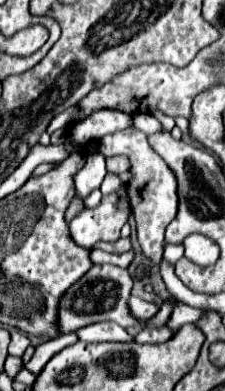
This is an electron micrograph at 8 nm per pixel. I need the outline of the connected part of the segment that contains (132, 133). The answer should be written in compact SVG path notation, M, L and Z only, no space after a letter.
M128 127L124 131L102 137L100 153L102 155L126 155L130 159L130 163L132 163L130 171L134 173L134 179L128 185L128 195L130 195L132 211L134 211L136 225L138 225L138 241L142 245L144 255L148 259L152 259L154 263L160 263L162 249L164 249L164 229L176 217L176 205L178 205L174 173L160 159L160 155L156 151L152 151L146 135L142 131L138 131L136 127Z

